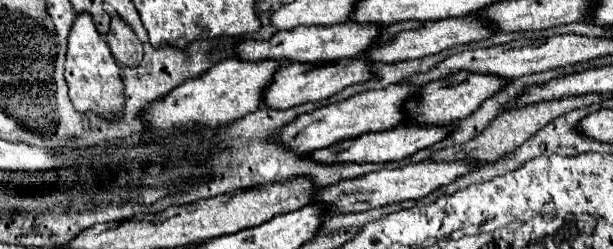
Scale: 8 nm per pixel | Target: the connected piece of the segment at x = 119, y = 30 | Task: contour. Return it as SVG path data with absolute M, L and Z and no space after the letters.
M118 16L112 18L106 42L118 64L136 68L142 62L142 44L136 38L136 34L132 32L132 28L122 18L118 18Z

